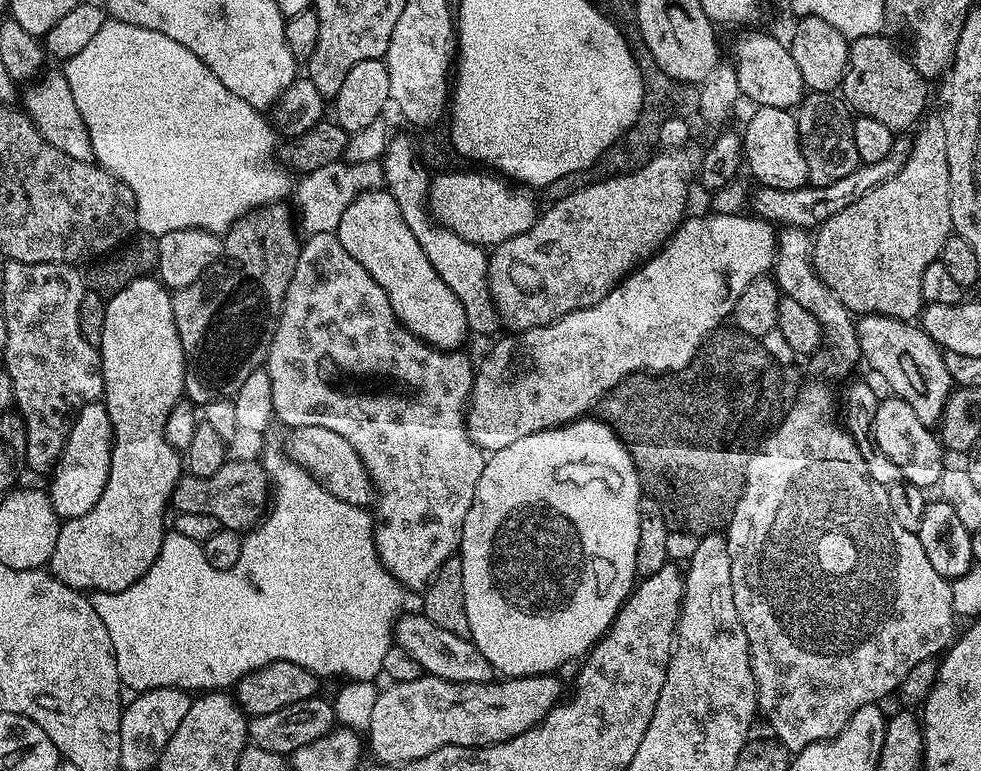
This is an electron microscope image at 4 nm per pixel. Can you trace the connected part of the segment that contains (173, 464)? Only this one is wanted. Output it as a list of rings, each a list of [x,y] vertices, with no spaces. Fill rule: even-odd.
[[[155,275],[140,276],[107,297],[98,351],[104,379],[102,403],[112,427],[110,474],[102,498],[82,518],[61,523],[50,561],[52,575],[85,594],[126,590],[154,566],[166,535],[164,515],[170,512],[170,497],[182,475],[181,453],[166,442],[164,427],[170,410],[184,396],[184,355],[174,322],[172,292]]]

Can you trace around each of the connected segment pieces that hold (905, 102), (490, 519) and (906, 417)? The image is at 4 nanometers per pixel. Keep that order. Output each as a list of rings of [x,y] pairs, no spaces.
[[[884,34],[863,36],[849,43],[842,96],[853,113],[875,118],[893,130],[908,130],[925,115],[930,84],[918,74],[911,59],[905,53],[903,56],[886,37]]]
[[[581,418],[572,421],[571,424],[562,424],[558,428],[547,428],[541,432],[526,434],[526,438],[518,438],[518,442],[506,446],[506,450],[491,453],[485,459],[482,478],[478,478],[478,486],[474,490],[474,502],[462,526],[458,555],[462,562],[462,590],[466,598],[466,618],[470,618],[470,639],[478,646],[478,650],[482,650],[486,662],[490,662],[493,670],[504,678],[556,674],[563,664],[587,657],[596,643],[612,627],[620,607],[628,599],[638,580],[636,555],[642,499],[640,476],[626,446],[616,437],[616,431],[599,418],[588,419],[592,418]]]
[[[895,394],[889,397],[889,400],[881,399],[876,405],[876,411],[872,413],[871,439],[875,447],[882,454],[886,454],[886,458],[890,458],[894,466],[898,466],[901,477],[907,483],[925,490],[935,489],[946,467],[946,449],[940,443],[937,433],[924,424],[918,414],[914,414],[914,406],[910,406]]]

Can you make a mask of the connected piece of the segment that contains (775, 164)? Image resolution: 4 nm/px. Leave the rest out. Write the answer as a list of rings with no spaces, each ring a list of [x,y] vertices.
[[[774,106],[757,107],[755,111],[749,118],[748,125],[742,128],[743,161],[747,171],[749,168],[757,180],[755,183],[759,187],[774,187],[777,190],[796,190],[807,185],[806,158],[802,154],[795,115],[787,108]]]

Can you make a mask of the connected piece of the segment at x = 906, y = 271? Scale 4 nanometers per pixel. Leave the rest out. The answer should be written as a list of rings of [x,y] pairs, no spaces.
[[[925,119],[919,125],[920,133],[915,133],[912,152],[909,154],[909,160],[902,166],[902,170],[894,178],[882,182],[876,189],[870,190],[869,193],[862,195],[856,202],[851,203],[844,210],[838,211],[830,217],[825,224],[819,225],[814,232],[814,243],[812,246],[812,264],[816,268],[816,272],[822,278],[830,290],[834,290],[834,294],[838,294],[838,298],[853,314],[867,314],[869,312],[877,312],[883,316],[893,316],[895,320],[911,321],[913,318],[919,317],[925,302],[920,291],[922,290],[922,274],[926,271],[926,266],[930,266],[930,262],[939,260],[940,251],[944,249],[944,244],[949,236],[953,235],[952,215],[950,214],[950,174],[948,173],[948,163],[946,162],[946,130],[944,129],[943,119],[936,120]]]

